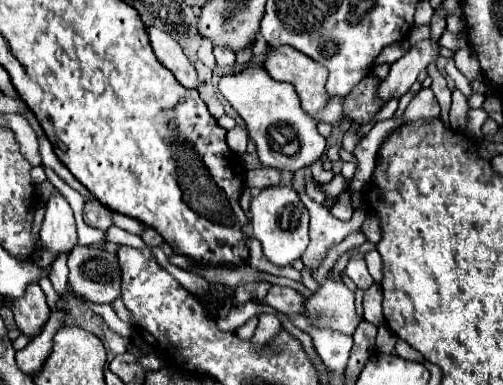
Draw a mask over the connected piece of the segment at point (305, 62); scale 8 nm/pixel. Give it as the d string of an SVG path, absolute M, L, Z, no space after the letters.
M280 46L268 54L264 68L274 80L288 82L296 88L302 110L308 116L318 114L328 104L330 96L324 88L328 78L326 68L322 68L322 64L310 60L302 52L290 46Z

